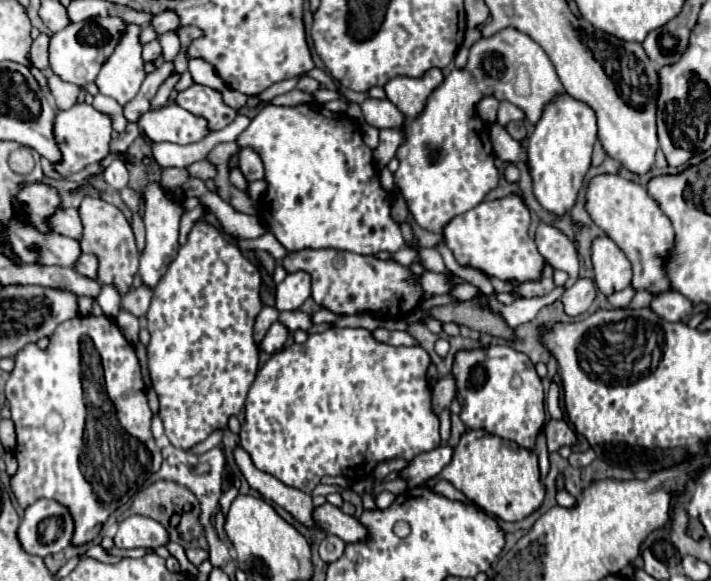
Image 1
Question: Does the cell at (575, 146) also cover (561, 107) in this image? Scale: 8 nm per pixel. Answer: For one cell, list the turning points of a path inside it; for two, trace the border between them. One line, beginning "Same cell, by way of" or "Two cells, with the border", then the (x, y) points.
Same cell, by way of (570, 126)

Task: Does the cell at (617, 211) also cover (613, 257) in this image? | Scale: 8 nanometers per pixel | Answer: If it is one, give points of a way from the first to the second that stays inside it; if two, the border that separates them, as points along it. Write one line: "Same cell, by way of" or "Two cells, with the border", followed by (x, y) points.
Two cells, with the border (603, 234), (606, 234), (620, 247), (632, 264), (633, 279), (631, 286)

